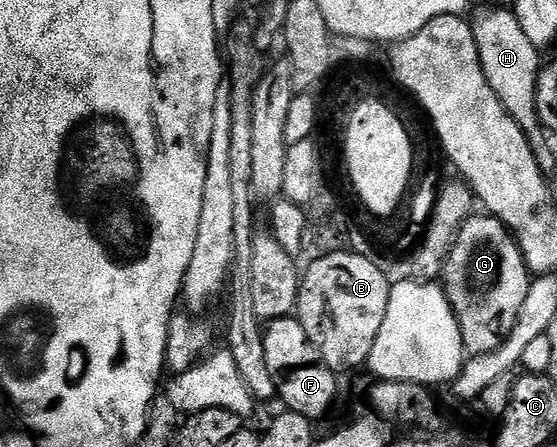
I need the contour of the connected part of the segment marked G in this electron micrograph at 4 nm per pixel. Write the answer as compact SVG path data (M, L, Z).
M472 214L461 226L441 277L441 284L446 289L448 300L459 319L464 346L471 356L483 356L486 352L496 352L504 339L510 336L515 329L517 314L525 302L532 281L520 241L496 216L482 215Z

